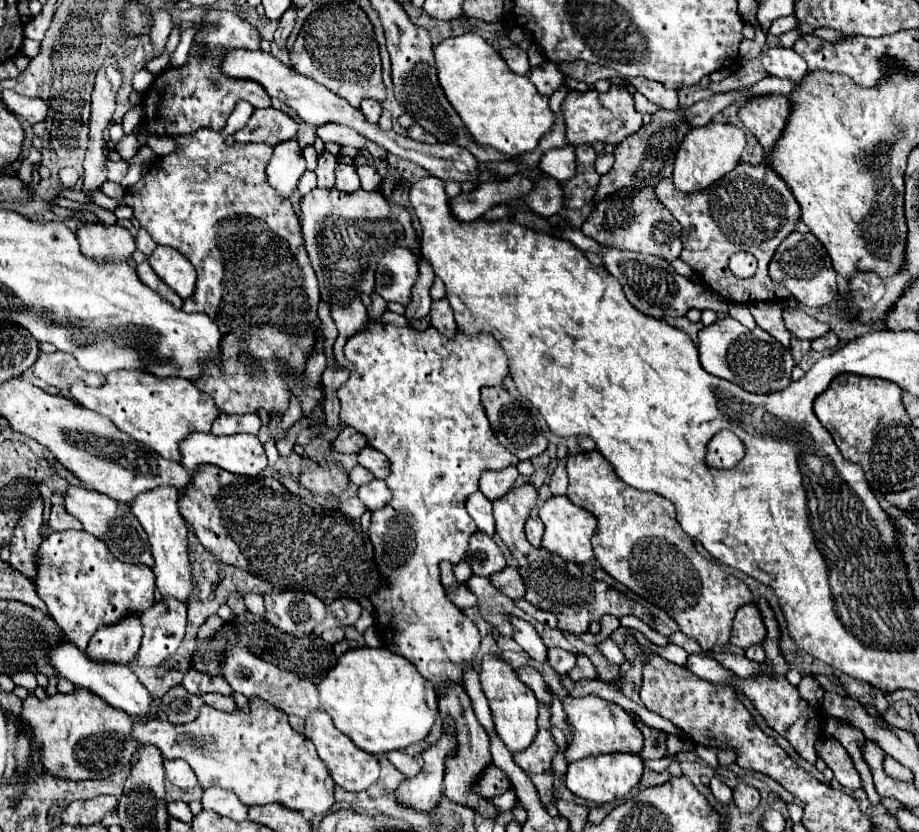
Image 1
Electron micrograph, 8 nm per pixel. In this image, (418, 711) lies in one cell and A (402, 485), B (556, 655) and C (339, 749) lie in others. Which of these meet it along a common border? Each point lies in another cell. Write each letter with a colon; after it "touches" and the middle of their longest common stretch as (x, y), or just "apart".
A: touches (415, 668)
B: apart
C: touches (347, 736)

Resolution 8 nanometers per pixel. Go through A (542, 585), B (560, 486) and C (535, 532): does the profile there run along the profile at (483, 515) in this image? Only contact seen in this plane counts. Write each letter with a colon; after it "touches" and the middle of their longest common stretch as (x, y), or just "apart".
A: touches (493, 517)
B: apart
C: apart

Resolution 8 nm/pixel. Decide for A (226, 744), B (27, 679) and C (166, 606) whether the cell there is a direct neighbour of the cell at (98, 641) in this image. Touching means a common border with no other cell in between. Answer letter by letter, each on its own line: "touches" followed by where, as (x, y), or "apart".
A: apart
B: apart
C: touches (140, 637)

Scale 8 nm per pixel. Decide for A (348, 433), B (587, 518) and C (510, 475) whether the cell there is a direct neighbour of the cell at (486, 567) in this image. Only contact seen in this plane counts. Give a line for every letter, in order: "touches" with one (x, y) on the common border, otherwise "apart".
A: apart
B: apart
C: apart

